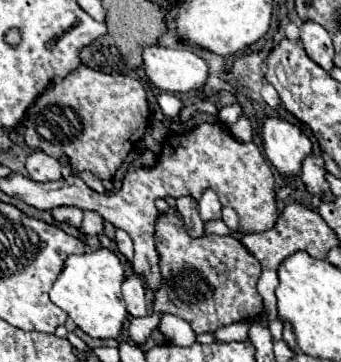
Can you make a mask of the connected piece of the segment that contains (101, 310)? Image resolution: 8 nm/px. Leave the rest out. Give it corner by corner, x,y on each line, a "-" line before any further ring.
98,249
84,255
72,255
68,257
64,271
50,289
50,299
60,309
64,309
68,317
90,337
116,339
122,331
124,321
128,319
126,303
122,299
120,289
122,281
124,281
124,267
112,251

